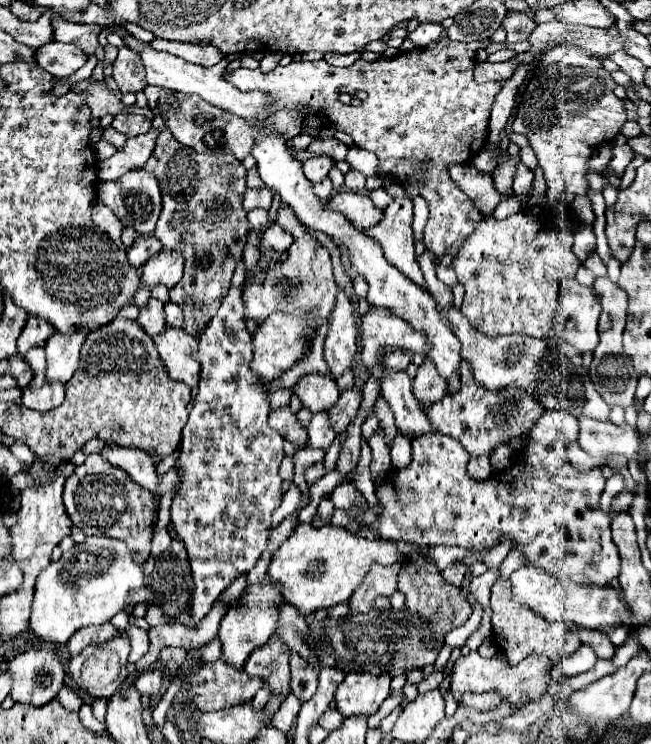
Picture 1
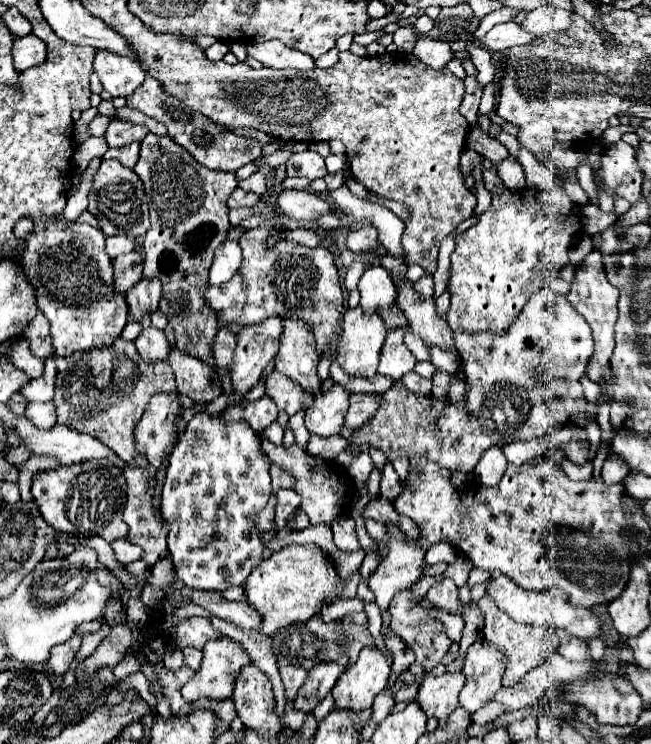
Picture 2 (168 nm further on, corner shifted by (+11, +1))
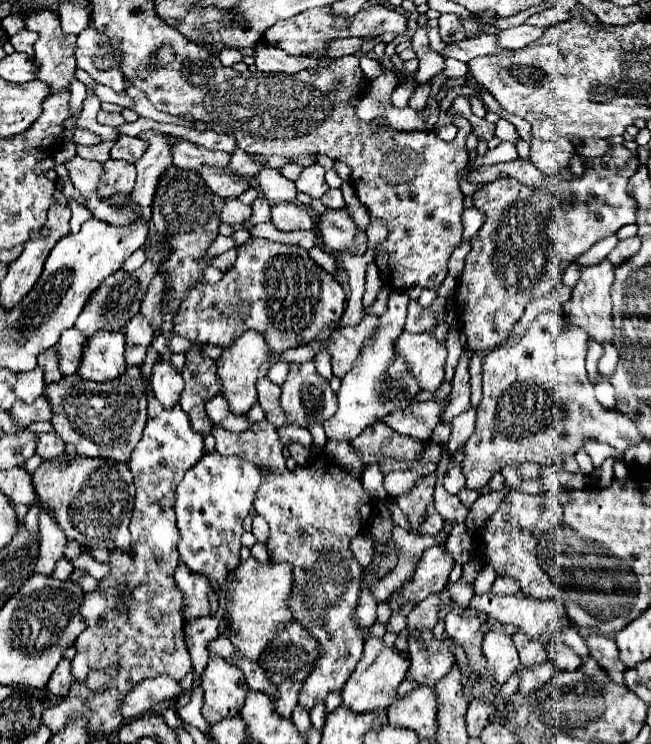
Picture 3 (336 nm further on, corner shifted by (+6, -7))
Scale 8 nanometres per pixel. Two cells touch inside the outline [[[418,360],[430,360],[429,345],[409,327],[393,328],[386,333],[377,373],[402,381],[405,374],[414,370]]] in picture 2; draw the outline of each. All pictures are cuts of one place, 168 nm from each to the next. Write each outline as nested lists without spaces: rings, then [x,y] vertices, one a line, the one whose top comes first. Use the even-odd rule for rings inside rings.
[[[393,328],[386,333],[379,356],[377,373],[402,381],[405,374],[414,370],[418,359],[405,343],[405,329]]]
[[[406,327],[405,329],[405,343],[407,343],[408,349],[414,353],[414,356],[418,360],[429,361],[429,345],[425,345],[424,340],[421,340],[419,336],[412,332],[411,328]]]

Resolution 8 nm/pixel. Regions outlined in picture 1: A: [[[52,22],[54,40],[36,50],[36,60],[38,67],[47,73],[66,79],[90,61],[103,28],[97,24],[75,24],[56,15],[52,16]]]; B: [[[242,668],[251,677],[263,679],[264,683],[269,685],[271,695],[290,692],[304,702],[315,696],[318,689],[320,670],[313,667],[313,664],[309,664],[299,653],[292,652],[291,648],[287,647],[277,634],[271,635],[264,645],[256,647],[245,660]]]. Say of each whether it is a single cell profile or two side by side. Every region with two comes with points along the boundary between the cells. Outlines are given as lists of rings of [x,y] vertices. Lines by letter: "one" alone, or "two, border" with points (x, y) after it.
A: two, border (54, 40), (75, 44), (89, 55)
B: two, border (292, 652), (289, 657), (290, 691)

